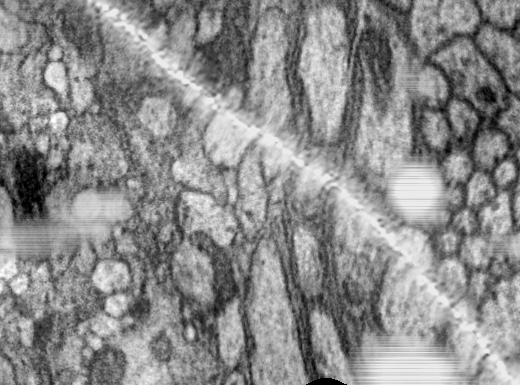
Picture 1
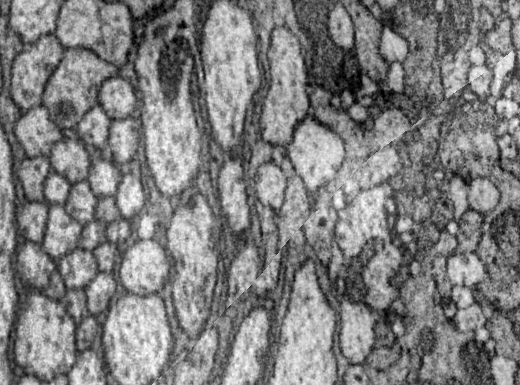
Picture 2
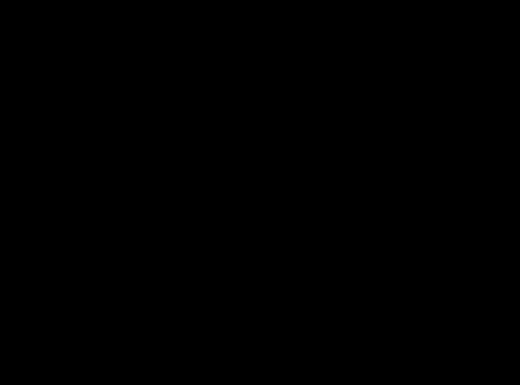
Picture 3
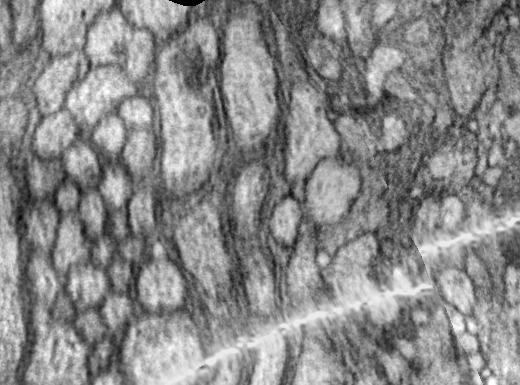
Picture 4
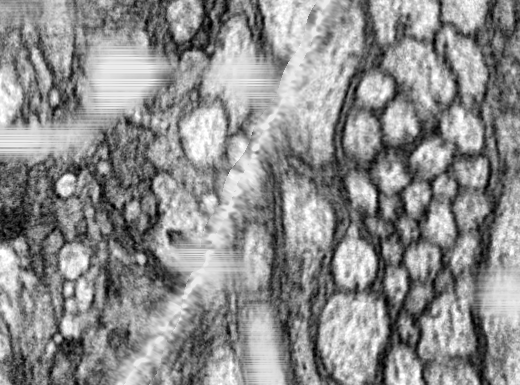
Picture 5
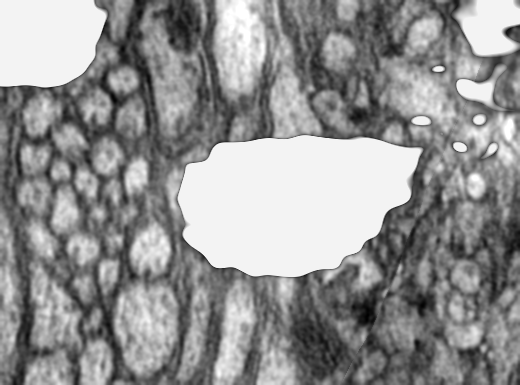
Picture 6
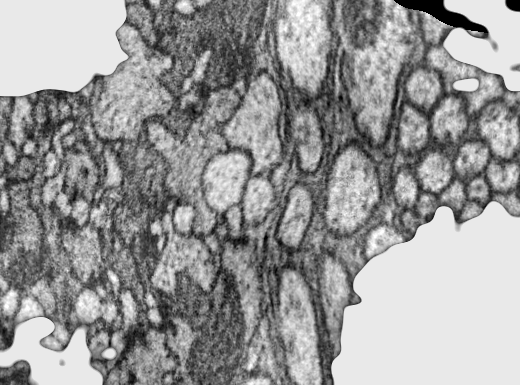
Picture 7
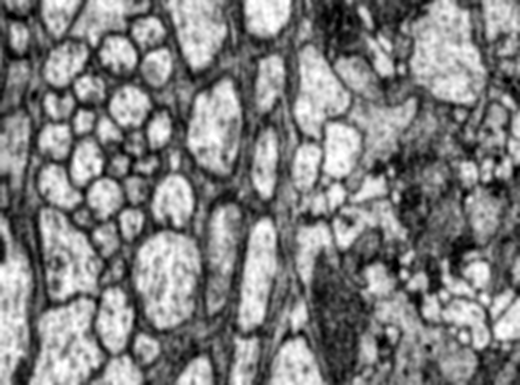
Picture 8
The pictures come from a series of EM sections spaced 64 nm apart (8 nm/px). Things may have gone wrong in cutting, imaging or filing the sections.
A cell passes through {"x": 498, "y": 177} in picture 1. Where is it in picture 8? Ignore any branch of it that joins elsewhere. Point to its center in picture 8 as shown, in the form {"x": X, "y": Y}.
{"x": 84, "y": 119}

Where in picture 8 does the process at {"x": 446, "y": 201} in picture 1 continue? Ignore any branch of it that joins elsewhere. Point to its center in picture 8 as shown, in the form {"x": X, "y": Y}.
{"x": 134, "y": 143}

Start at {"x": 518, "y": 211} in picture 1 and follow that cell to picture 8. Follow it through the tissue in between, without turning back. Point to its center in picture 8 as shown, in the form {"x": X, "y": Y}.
{"x": 55, "y": 142}

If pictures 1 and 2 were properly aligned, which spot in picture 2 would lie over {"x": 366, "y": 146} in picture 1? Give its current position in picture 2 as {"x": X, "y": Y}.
{"x": 190, "y": 163}

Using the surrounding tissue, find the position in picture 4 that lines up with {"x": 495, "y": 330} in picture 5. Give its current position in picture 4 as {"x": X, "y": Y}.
{"x": 9, "y": 358}

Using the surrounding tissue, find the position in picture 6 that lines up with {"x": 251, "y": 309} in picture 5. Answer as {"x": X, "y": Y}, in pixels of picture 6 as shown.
{"x": 250, "y": 298}

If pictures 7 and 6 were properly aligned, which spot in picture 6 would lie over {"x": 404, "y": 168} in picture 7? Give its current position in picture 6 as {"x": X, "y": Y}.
{"x": 138, "y": 150}

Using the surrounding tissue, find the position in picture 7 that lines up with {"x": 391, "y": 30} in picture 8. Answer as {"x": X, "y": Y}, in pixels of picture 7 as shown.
{"x": 182, "y": 67}

